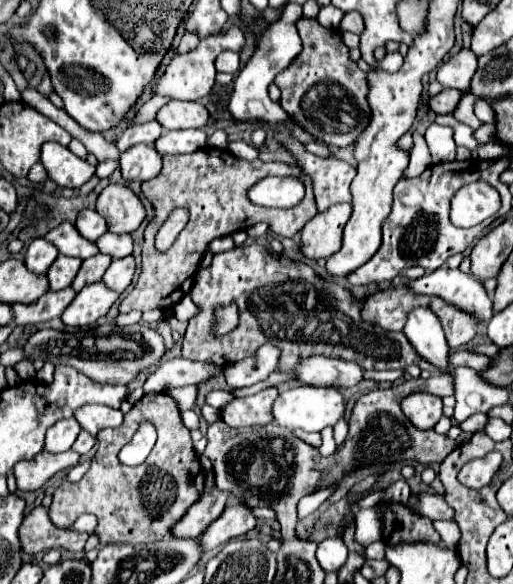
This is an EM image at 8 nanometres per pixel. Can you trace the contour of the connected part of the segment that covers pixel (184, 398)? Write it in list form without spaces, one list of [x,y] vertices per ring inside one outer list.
[[[188,385],[188,387],[176,387],[172,391],[168,391],[168,395],[176,397],[176,403],[182,411],[192,409],[196,403],[196,395],[198,395],[198,387],[196,385]]]

